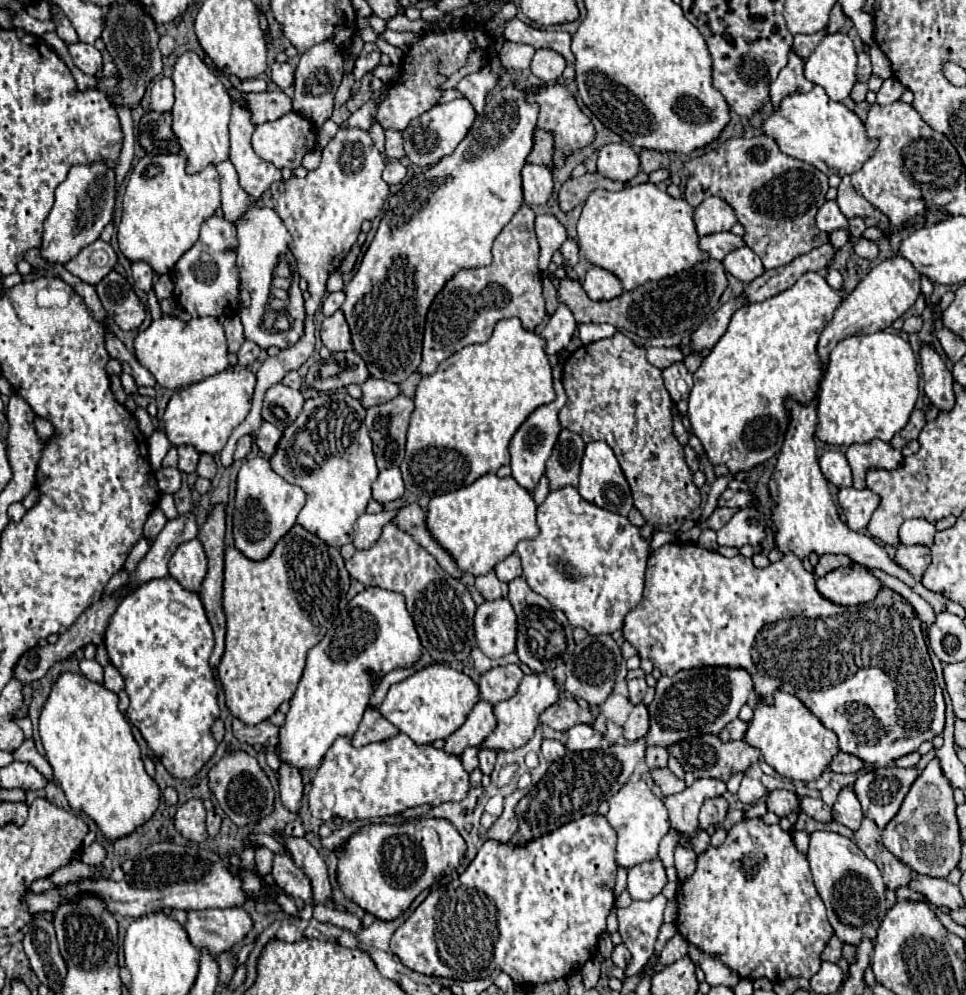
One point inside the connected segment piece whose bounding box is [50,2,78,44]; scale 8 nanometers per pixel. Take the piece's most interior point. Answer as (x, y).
(64, 29)

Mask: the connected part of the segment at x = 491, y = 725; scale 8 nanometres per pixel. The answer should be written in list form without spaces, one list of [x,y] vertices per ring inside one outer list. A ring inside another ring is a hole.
[[[480,700],[472,712],[468,714],[466,722],[446,740],[446,752],[462,754],[468,746],[480,746],[496,728],[494,706],[490,702]]]

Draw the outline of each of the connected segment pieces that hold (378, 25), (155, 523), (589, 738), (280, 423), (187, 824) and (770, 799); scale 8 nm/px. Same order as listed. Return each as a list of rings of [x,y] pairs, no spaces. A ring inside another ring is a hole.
[[[368,16],[368,18],[358,18],[358,26],[360,24],[370,24],[374,30],[376,30],[376,34],[384,34],[386,32],[386,22],[382,20],[382,18],[378,18],[378,16]]]
[[[154,508],[154,512],[148,516],[148,520],[146,520],[146,524],[144,524],[144,536],[148,538],[148,540],[152,540],[152,538],[156,538],[158,536],[158,532],[162,532],[162,528],[166,526],[166,516],[164,516],[164,512],[160,510],[160,508]]]
[[[578,724],[578,726],[574,726],[574,728],[568,730],[566,748],[570,752],[596,750],[596,748],[600,748],[602,740],[604,740],[604,736],[598,730],[594,730],[590,724]]]
[[[276,384],[266,392],[264,406],[262,406],[262,418],[280,430],[288,428],[302,412],[304,398],[302,392],[286,388],[284,384]]]
[[[188,800],[176,812],[176,830],[194,842],[204,842],[208,838],[206,832],[206,809],[202,800]]]
[[[772,790],[766,796],[766,806],[768,812],[774,812],[776,816],[788,816],[790,812],[798,812],[798,796],[788,790]]]

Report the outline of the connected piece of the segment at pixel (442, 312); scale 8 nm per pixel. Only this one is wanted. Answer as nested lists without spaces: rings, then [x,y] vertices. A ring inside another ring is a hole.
[[[524,204],[494,240],[494,262],[484,268],[460,270],[436,294],[424,328],[424,348],[418,372],[430,376],[438,364],[470,344],[482,344],[492,336],[498,320],[518,316],[524,328],[534,330],[546,316],[542,296],[542,274],[538,268],[540,246],[534,232],[534,212]]]

